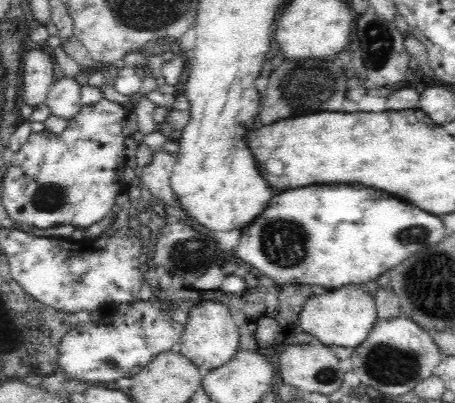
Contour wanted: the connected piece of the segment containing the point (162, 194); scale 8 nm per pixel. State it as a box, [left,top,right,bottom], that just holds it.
[138,151,176,204]

